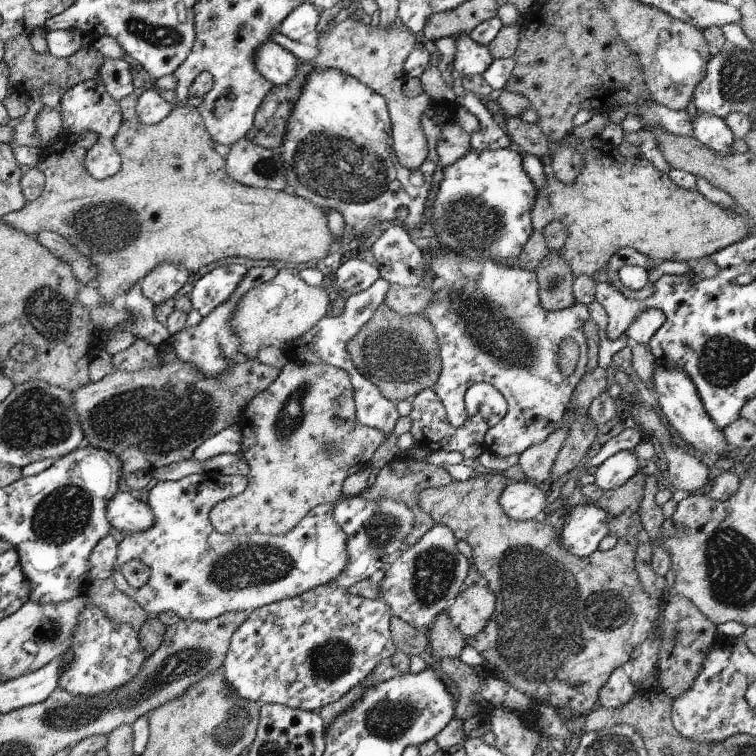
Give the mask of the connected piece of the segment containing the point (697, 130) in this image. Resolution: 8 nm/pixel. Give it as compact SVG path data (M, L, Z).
M694 109L690 115L694 137L708 146L710 150L714 150L716 154L722 154L722 156L734 154L732 146L735 137L722 118L716 118L712 114L704 114Z

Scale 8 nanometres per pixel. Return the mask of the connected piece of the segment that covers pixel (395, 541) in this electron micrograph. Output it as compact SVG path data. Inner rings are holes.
M360 496L342 497L335 505L332 516L346 534L348 559L343 573L329 584L346 590L387 569L392 560L404 549L404 540L410 535L415 518L410 508L402 502L381 499L381 502L376 503Z

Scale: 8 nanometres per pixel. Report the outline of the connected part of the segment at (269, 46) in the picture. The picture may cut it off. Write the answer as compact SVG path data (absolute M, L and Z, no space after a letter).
M268 40L256 52L257 70L274 86L289 84L296 76L300 60L287 50Z

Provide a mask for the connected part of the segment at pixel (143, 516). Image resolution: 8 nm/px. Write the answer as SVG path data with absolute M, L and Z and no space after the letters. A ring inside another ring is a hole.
M121 490L112 498L107 508L109 520L116 530L142 533L155 524L154 512L130 490Z

